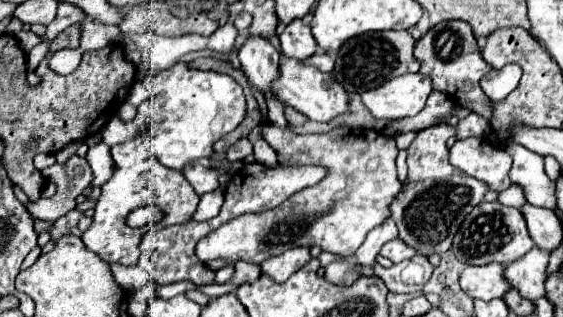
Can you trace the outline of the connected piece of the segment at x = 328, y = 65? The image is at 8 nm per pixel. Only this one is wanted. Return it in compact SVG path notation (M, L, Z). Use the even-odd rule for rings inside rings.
M327 53L325 55L313 55L313 57L307 59L307 63L315 65L321 71L333 71L333 65L335 65L335 61L331 59L331 55L327 55Z

